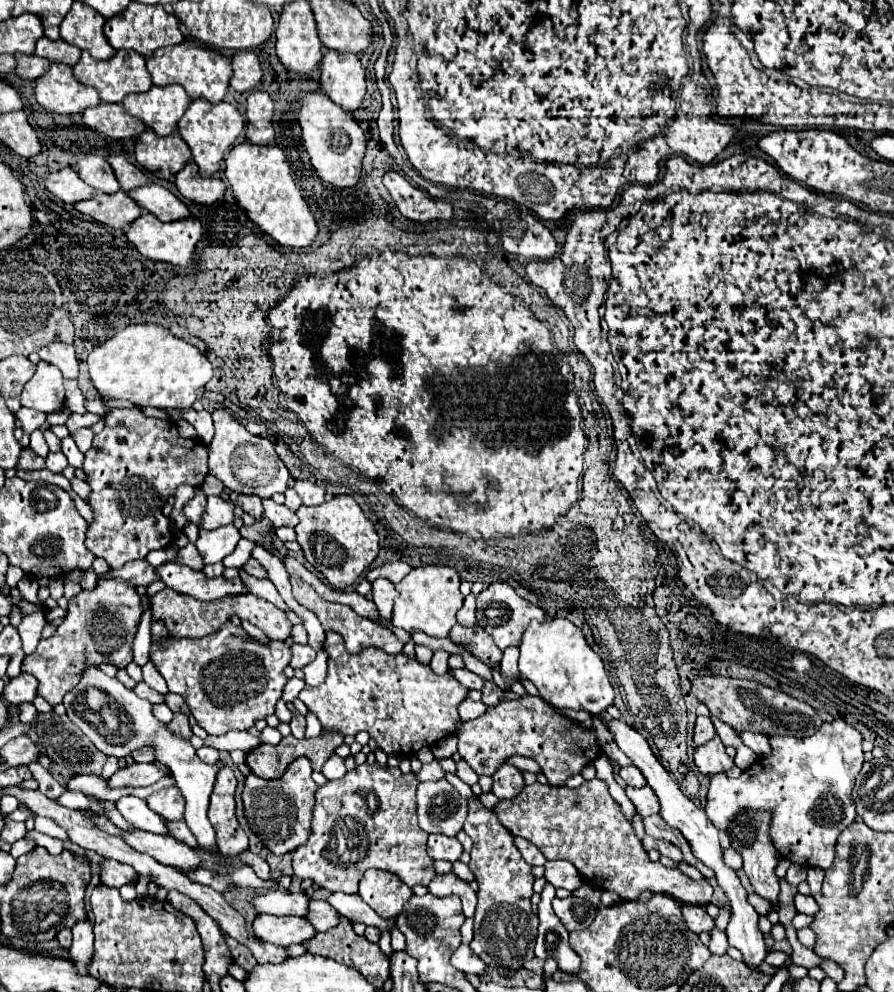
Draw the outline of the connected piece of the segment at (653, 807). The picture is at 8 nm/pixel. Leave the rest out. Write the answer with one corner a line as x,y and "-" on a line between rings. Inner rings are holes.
644,786
644,788
626,788
626,794
628,798
634,802
636,810
646,818
650,814
658,814
660,812
660,804
658,804
658,798
654,796
652,788
650,786

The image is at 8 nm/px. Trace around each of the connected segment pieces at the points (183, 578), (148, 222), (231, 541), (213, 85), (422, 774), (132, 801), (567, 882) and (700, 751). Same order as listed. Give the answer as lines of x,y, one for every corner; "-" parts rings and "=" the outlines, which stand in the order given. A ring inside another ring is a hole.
166,562
156,568
158,578
166,584
166,588
172,588
178,594
192,596
196,600
216,600
230,594
242,594
246,592
242,580
226,580
222,578
206,578
204,572
196,572
188,566
=
144,214
138,220
134,220
134,224
126,232
126,236
138,248
138,252
142,256
190,270
190,268
196,266
196,244
202,238
202,224
196,218
164,224
154,214
=
222,526
218,530
200,528
200,536
196,540
196,548
204,560
204,564
222,562
240,540
240,532
234,526
=
184,40
176,46
158,48
150,58
146,58
146,68
156,86
180,84
188,92
190,98
206,98
214,104
224,100
228,80
232,76
232,66
226,56
192,40
=
434,760
430,764
424,764
420,772
416,772
416,780
418,782
428,782
428,780
440,780
444,778
444,770
440,768
440,764
=
122,796
116,802
116,808
124,816
124,820
132,824
134,828
156,832
156,834
166,834
166,820
154,810
150,810
146,800
140,800
136,796
=
548,860
544,864
546,874
544,878
554,886
554,888
566,888
574,892
576,888
582,886
582,876
576,870
576,866
568,860
=
714,736
708,744
696,748
694,764
702,774
710,776
718,772
728,772
734,766
734,760
728,758
728,754
724,752
724,744
720,742
718,736

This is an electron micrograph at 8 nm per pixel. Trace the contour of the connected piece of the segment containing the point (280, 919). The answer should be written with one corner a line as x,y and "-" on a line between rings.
258,914
252,924
254,936
260,942
276,944
276,946
290,946
300,944
314,936
314,928
306,918
300,916
268,916

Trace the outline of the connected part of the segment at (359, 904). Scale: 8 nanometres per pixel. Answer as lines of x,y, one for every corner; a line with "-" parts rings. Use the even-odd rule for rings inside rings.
332,892
326,902
338,910
342,916
346,916
350,922
362,922
366,926
376,926
380,930
390,930
394,920
382,920
378,914
374,914
364,900
358,894
344,894
344,892

